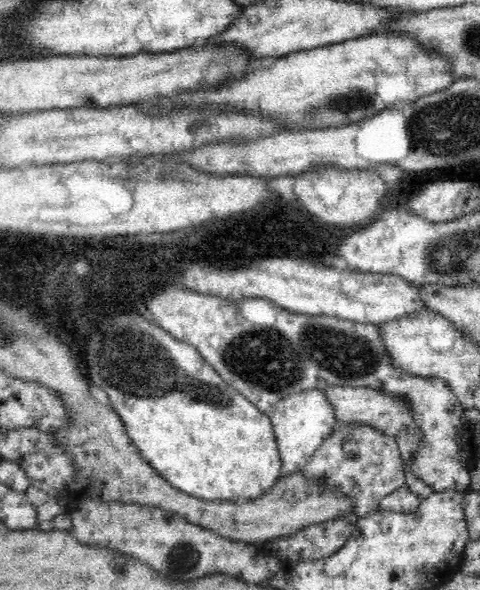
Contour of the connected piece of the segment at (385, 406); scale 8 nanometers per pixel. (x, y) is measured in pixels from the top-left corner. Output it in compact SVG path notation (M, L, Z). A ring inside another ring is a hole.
M332 385L324 389L324 394L328 402L334 408L336 419L340 423L362 423L375 427L385 434L395 436L395 441L402 452L402 461L406 472L405 485L409 487L412 493L415 493L420 499L426 499L432 495L433 489L420 477L416 477L410 471L410 462L415 453L422 449L422 432L414 423L410 406L404 402L401 397L390 396L388 393L370 388L370 387L351 387L350 385Z

